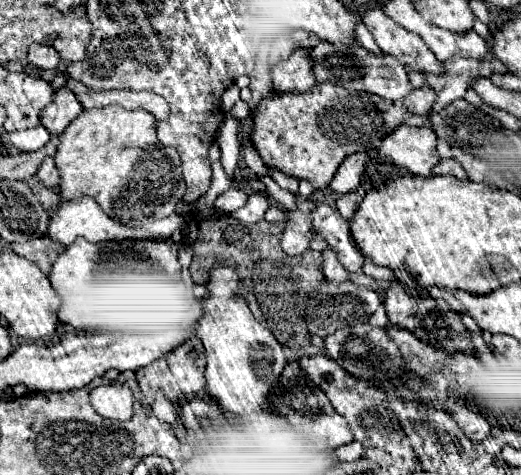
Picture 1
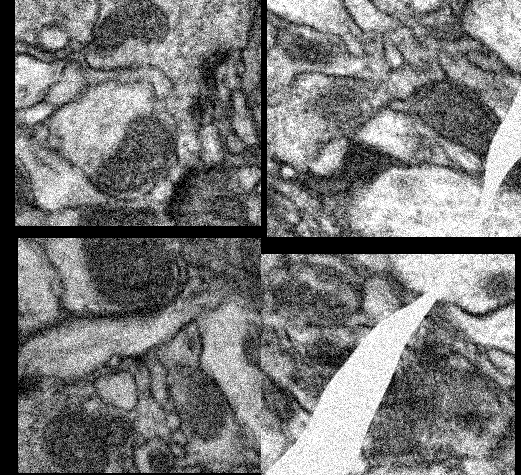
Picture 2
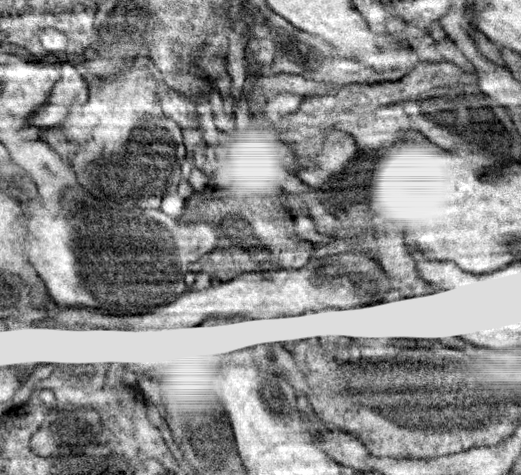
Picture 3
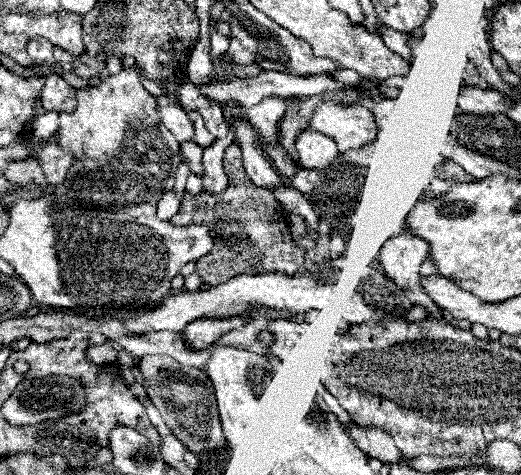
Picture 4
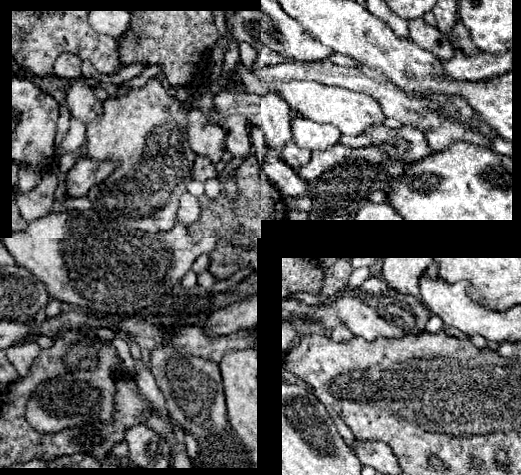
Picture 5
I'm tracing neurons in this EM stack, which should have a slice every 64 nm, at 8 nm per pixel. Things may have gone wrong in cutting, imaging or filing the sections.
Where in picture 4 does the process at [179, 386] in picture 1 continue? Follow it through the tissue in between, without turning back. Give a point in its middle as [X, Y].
[206, 331]

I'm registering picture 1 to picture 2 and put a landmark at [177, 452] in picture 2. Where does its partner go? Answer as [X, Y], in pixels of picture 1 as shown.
[178, 466]

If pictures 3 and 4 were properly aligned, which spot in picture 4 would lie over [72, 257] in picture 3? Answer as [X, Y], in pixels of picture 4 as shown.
[60, 265]

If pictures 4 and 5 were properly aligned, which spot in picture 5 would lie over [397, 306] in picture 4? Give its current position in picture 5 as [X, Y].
[407, 322]

